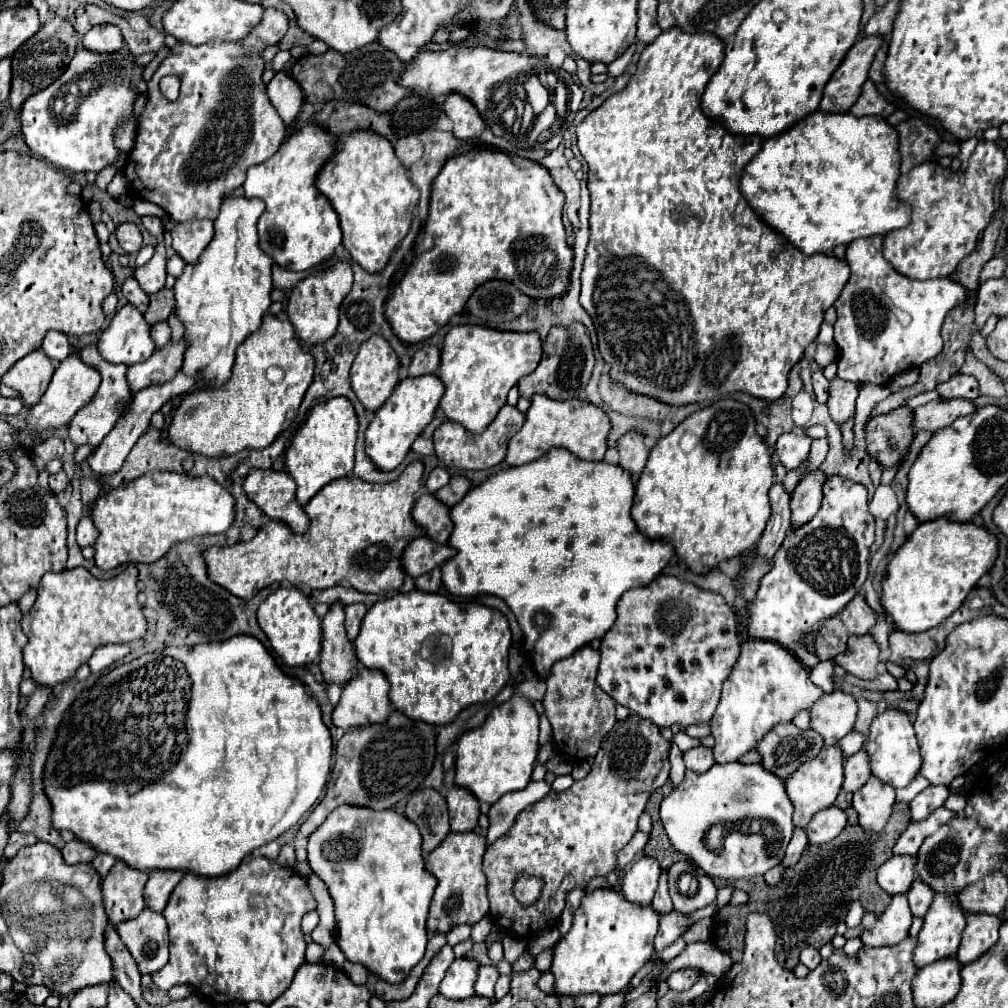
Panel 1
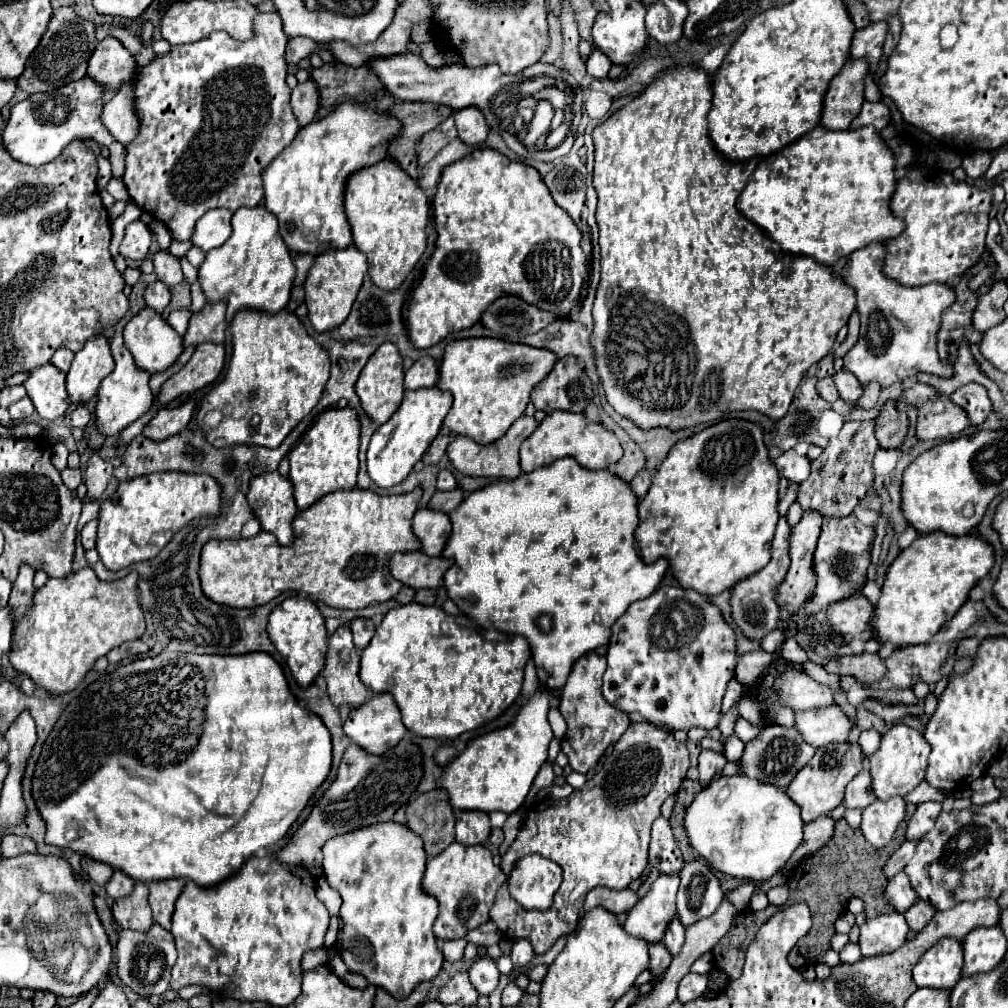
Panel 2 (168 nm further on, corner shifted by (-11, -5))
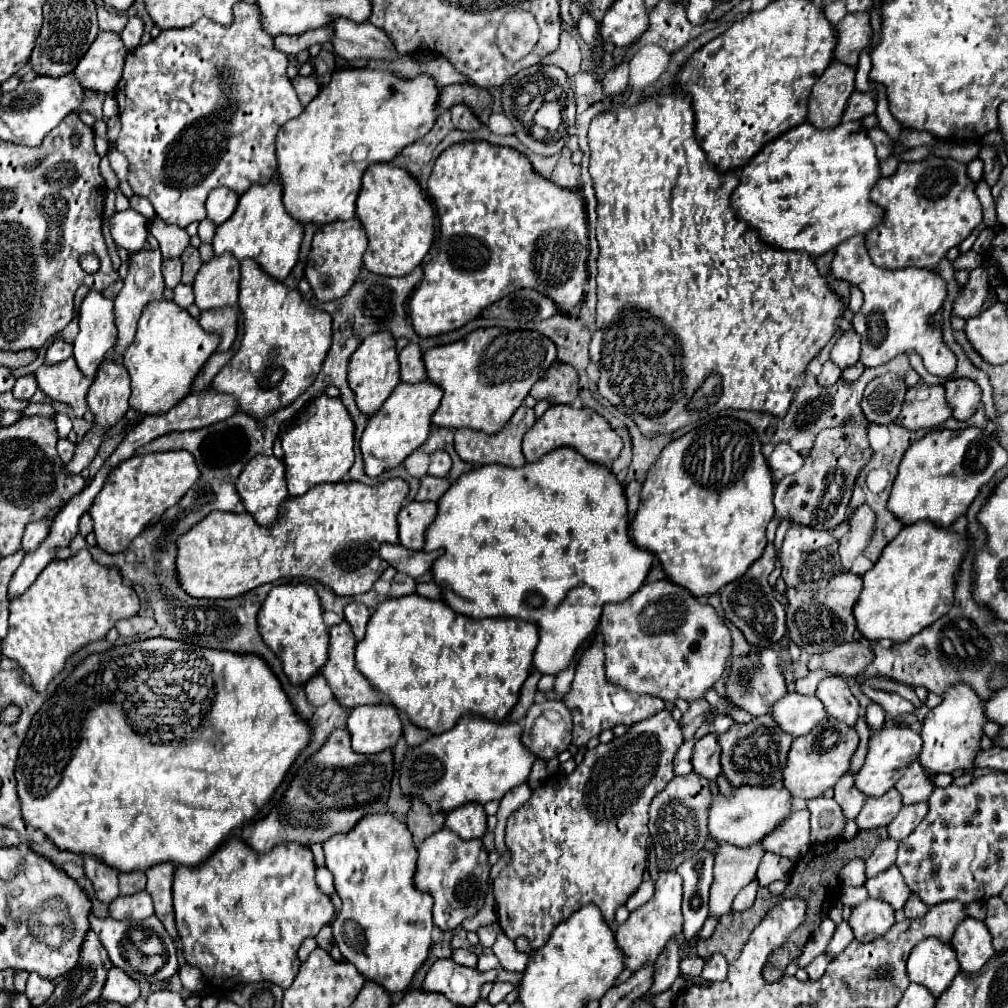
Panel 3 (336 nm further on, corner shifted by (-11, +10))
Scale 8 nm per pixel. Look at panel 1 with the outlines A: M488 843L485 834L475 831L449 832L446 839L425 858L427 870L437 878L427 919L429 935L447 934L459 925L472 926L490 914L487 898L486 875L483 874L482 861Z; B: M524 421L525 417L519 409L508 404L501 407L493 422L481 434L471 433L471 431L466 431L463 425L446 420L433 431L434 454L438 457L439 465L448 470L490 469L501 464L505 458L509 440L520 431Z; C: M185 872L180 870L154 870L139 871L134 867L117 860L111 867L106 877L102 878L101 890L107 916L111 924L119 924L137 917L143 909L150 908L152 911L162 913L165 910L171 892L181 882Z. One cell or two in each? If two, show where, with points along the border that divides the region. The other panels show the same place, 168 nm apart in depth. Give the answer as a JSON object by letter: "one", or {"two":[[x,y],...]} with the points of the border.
{"A":"one","B":"one","C":{"two":[[149,872],[143,888],[143,898],[146,907]]}}

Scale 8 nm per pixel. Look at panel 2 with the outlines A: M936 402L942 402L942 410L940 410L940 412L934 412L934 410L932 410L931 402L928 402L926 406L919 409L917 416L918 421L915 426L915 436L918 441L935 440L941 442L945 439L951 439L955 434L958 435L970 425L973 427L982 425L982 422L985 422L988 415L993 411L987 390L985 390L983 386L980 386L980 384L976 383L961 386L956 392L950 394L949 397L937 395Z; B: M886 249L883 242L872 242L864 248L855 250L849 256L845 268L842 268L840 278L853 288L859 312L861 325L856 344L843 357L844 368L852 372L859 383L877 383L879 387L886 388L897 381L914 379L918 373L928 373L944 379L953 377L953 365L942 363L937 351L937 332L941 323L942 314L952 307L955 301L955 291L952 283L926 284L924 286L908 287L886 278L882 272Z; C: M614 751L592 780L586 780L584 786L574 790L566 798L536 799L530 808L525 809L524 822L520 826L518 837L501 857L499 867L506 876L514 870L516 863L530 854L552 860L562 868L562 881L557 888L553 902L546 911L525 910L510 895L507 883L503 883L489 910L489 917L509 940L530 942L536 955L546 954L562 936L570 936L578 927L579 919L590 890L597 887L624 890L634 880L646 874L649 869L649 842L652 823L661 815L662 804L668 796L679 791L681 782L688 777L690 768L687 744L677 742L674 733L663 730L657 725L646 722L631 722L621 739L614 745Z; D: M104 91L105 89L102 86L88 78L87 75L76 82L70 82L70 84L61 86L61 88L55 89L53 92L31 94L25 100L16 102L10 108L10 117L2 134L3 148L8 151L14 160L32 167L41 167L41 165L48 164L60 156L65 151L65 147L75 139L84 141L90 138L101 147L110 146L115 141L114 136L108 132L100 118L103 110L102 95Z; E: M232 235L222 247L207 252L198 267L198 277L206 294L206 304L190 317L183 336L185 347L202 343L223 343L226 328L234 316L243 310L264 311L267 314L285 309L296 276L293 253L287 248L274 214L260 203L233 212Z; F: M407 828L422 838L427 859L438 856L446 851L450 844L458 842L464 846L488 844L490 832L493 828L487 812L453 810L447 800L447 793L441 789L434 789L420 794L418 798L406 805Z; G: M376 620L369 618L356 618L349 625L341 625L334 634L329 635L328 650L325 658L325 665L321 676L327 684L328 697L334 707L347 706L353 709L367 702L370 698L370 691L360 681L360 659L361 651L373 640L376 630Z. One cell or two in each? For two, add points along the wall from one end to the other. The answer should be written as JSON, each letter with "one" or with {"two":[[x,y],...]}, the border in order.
{"A":{"two":[[948,399],[965,412],[970,424]]},"B":"one","C":"one","D":"one","E":{"two":[[206,301],[223,301],[226,304],[225,319],[228,323]]},"F":{"two":[[455,811],[453,813],[455,818],[455,840]]},"G":{"two":[[349,625],[353,644],[360,651]]}}

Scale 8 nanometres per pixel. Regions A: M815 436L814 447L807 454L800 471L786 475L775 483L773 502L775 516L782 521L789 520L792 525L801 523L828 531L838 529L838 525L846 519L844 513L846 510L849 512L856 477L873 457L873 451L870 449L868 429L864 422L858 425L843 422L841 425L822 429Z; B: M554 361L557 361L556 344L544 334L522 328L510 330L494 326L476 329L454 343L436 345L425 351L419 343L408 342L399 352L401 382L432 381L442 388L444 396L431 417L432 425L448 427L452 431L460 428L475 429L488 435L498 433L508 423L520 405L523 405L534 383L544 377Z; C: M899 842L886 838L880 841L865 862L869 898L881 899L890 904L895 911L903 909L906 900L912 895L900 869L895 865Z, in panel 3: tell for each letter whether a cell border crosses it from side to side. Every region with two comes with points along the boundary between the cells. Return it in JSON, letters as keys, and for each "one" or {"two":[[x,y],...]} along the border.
{"A":"one","B":{"two":[[424,351],[422,358],[427,380]]},"C":{"two":[[894,864],[880,872],[867,878]]}}

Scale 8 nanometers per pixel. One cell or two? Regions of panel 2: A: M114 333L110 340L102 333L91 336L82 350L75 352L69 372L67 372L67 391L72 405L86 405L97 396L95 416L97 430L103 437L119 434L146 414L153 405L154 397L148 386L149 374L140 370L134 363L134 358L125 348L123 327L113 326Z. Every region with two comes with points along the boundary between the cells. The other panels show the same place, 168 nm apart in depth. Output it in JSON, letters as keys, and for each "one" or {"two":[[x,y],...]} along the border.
{"A":{"two":[[109,340],[108,343],[114,366],[101,380],[97,388],[97,395]]}}

